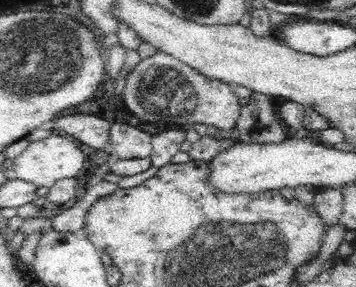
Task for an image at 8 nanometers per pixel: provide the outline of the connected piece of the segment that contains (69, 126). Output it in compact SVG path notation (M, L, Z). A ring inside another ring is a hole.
M78 113L55 118L52 123L54 125L50 127L56 127L56 131L65 131L90 153L104 154L108 150L112 123L102 117Z

